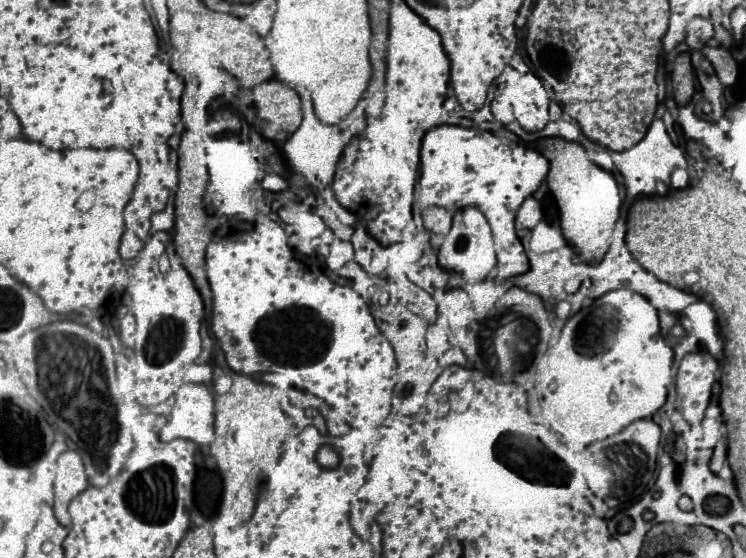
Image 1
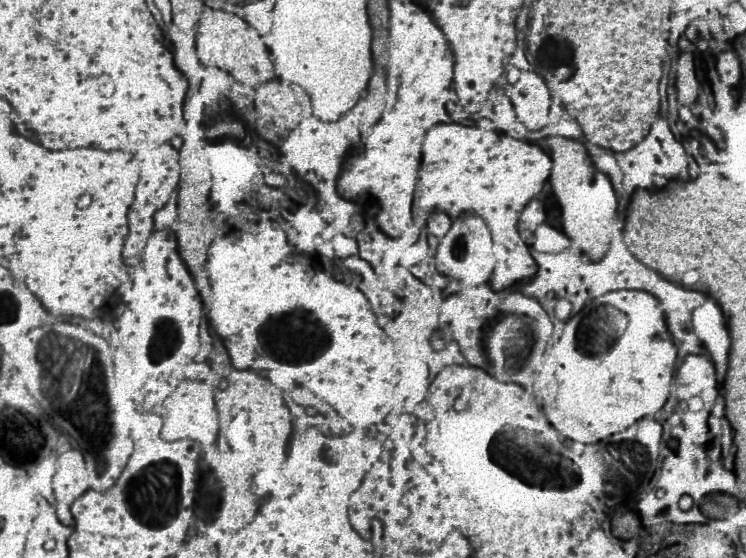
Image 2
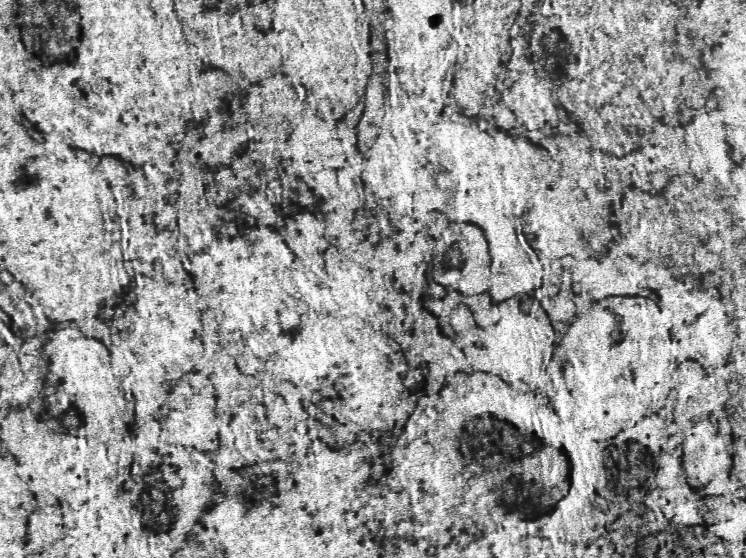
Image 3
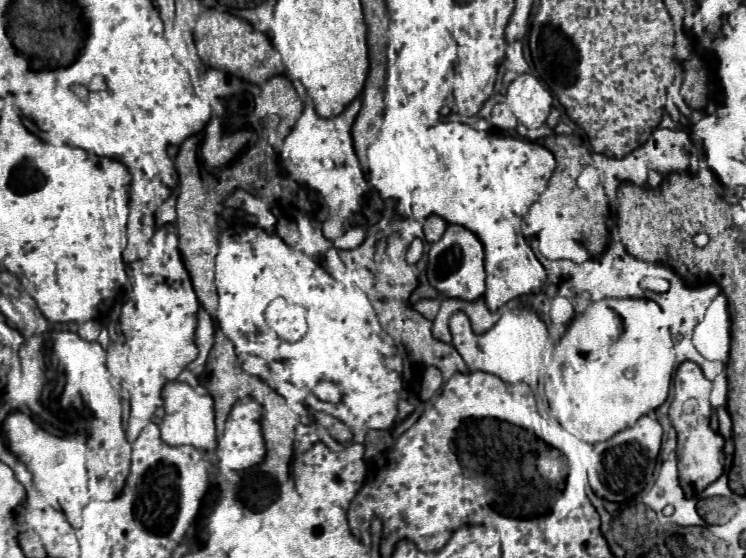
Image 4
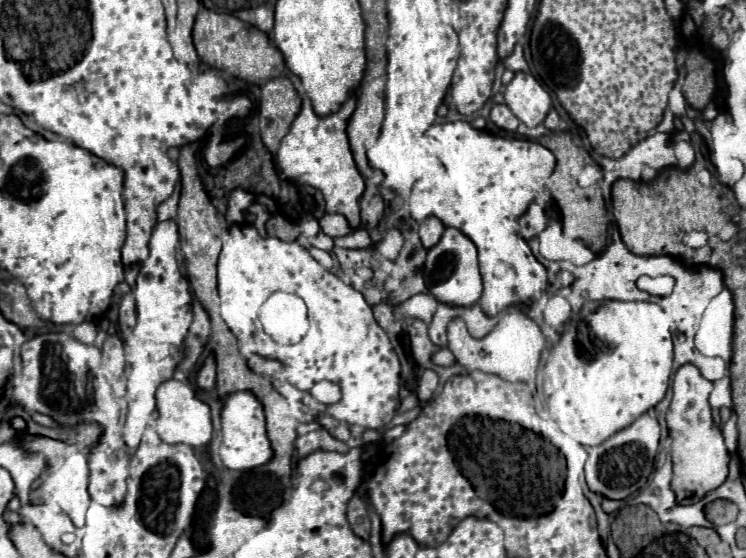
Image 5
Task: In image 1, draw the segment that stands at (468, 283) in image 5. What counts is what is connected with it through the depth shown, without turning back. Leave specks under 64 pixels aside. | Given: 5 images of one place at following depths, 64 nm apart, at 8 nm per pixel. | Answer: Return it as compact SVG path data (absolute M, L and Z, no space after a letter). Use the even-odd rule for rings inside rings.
M462 208L454 214L452 230L444 236L444 242L438 250L438 264L448 272L460 274L468 282L480 282L488 278L488 274L494 270L496 254L494 254L492 232L484 214L478 208Z

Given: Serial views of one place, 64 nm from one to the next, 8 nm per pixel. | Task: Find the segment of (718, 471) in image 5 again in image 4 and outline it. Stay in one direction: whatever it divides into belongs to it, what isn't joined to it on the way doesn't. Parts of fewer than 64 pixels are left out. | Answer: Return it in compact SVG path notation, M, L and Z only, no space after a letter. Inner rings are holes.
M684 362L678 366L674 376L674 400L668 410L670 424L678 434L676 444L676 462L678 462L678 480L684 490L692 490L694 496L702 494L712 482L716 482L724 474L722 452L724 438L710 428L710 390L712 382L702 374L702 370L694 362Z

